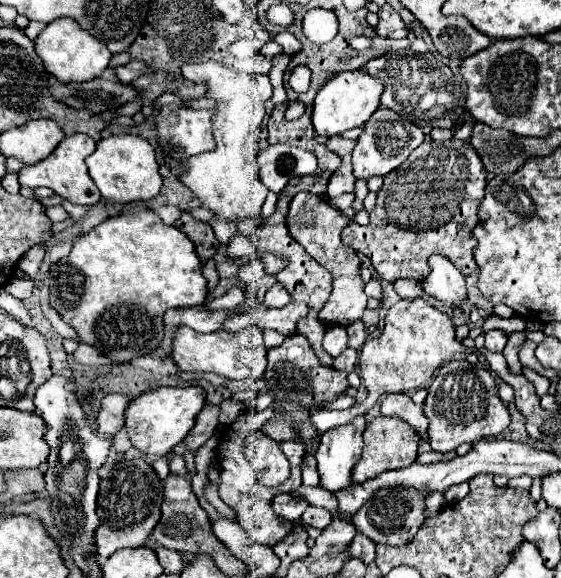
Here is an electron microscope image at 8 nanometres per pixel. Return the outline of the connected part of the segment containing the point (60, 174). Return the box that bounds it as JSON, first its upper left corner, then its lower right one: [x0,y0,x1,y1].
[18,133,102,205]

